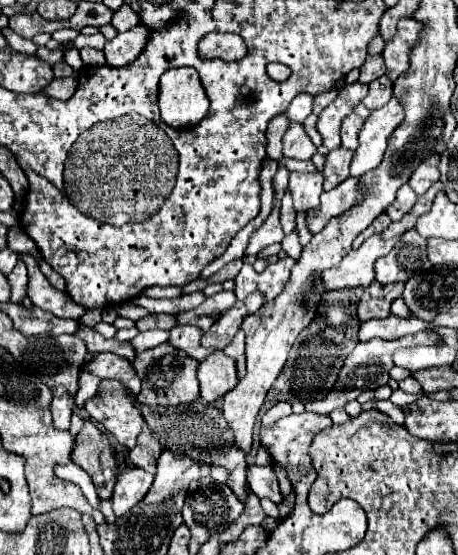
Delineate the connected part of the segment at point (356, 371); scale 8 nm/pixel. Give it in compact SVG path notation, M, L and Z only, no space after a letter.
M421 331L417 335L405 335L403 339L397 339L397 341L373 339L369 343L357 343L357 347L351 351L351 355L347 357L345 365L339 371L339 377L335 381L335 389L325 399L319 401L319 405L317 405L319 411L313 411L313 413L317 413L317 415L329 415L335 407L345 407L347 401L357 399L361 391L365 391L365 389L377 389L381 385L381 375L387 373L393 367L391 355L393 355L395 349L407 347L407 345L437 345L437 343L441 343L441 339L433 331L431 333Z

